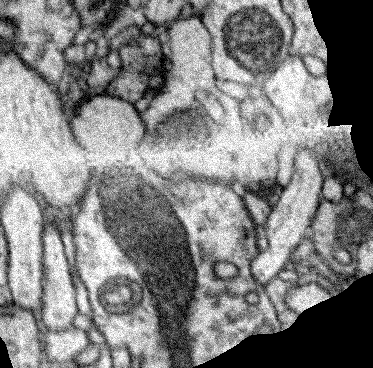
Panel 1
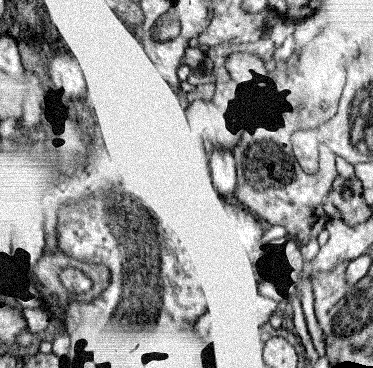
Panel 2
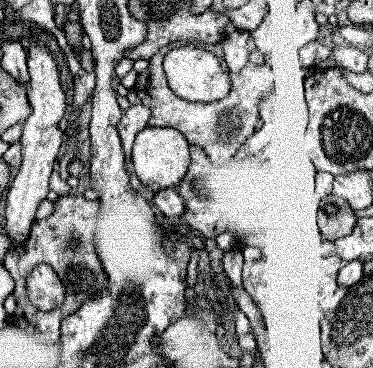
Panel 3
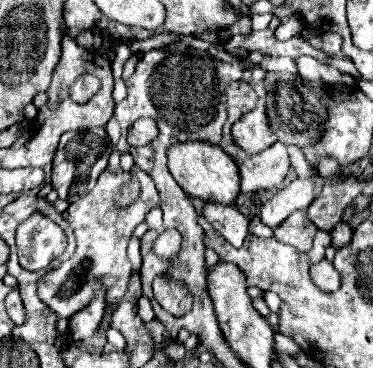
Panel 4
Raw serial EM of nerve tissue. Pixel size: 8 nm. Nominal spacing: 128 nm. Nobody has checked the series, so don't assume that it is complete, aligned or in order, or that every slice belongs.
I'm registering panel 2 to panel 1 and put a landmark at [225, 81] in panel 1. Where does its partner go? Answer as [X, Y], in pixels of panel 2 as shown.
[329, 142]

